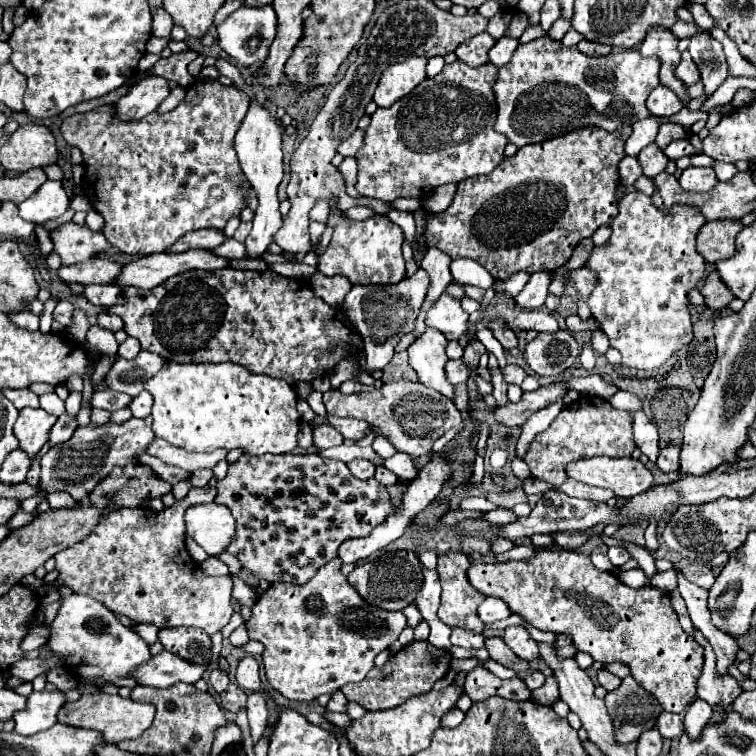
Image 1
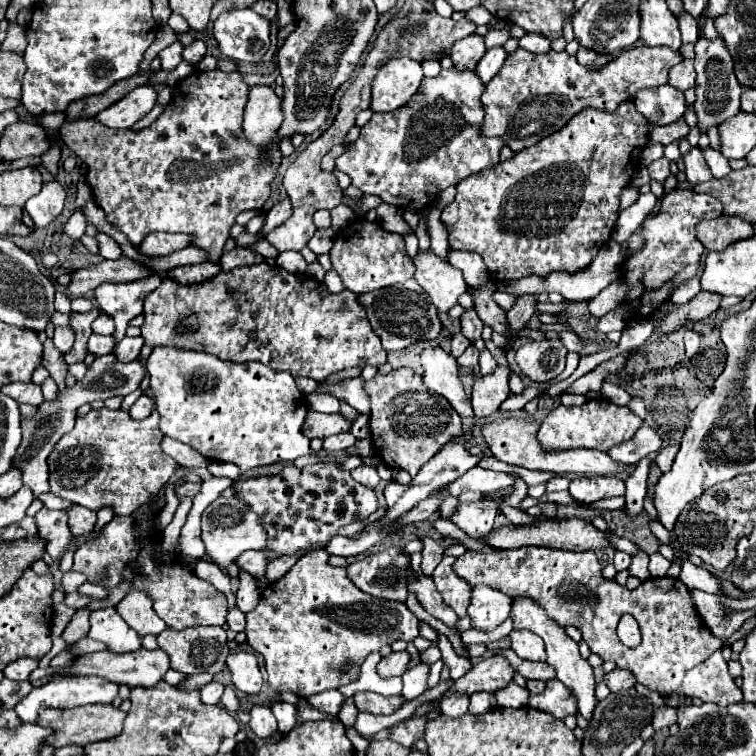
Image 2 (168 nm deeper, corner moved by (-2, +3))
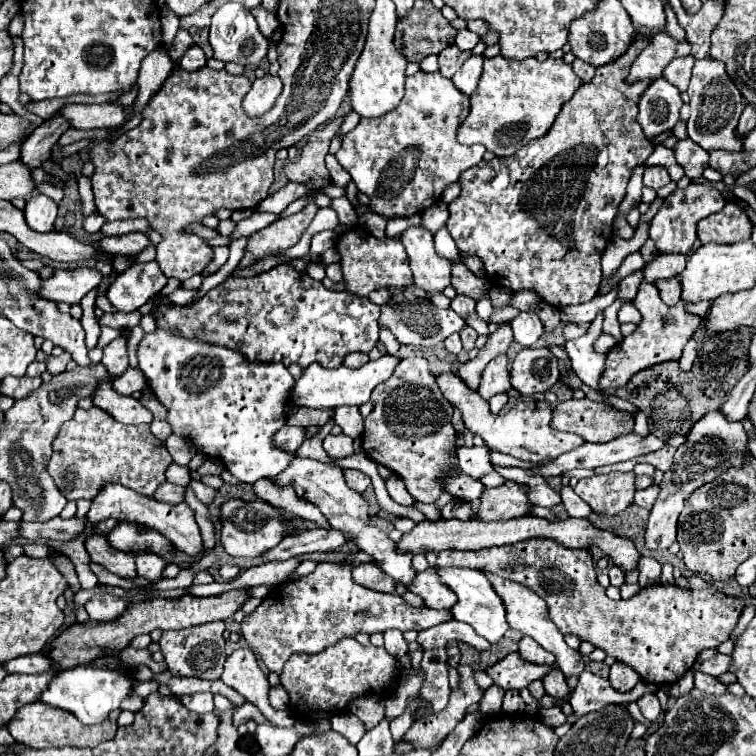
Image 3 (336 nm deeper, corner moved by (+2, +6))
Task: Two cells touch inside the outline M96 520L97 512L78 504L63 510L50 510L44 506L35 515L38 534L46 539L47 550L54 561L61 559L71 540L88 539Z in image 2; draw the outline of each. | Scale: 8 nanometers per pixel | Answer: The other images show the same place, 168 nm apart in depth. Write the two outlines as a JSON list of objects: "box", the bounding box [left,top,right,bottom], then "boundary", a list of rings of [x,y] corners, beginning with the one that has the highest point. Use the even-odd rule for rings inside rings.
[{"box":[63,504,97,539],"boundary":[[[71,504],[66,509],[63,509],[63,512],[68,517],[68,527],[74,539],[81,537],[88,539],[88,535],[93,532],[96,524],[97,512],[78,504]]]},{"box":[35,507,74,561],"boundary":[[[42,507],[35,515],[38,534],[46,539],[47,550],[52,560],[59,561],[74,539],[68,527],[68,517],[63,510],[50,510]]]}]

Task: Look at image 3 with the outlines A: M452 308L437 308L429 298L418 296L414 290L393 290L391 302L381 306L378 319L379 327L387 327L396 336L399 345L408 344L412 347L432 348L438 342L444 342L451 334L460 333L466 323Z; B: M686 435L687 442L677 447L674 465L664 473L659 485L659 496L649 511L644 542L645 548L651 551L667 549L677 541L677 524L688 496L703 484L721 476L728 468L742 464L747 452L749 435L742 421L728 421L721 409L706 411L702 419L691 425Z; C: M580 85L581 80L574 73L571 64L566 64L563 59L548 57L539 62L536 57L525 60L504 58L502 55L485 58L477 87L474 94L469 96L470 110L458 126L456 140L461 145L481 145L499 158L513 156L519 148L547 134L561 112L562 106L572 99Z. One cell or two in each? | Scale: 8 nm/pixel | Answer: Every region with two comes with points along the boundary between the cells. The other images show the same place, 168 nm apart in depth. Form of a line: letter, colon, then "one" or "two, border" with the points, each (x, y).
A: one
B: one
C: one

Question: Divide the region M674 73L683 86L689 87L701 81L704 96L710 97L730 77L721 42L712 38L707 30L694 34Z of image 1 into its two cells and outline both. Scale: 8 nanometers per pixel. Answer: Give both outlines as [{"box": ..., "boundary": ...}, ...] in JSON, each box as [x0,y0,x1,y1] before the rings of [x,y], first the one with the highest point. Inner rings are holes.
[{"box":[687,30,730,97],"boundary":[[[703,30],[690,38],[687,51],[700,71],[703,94],[710,97],[730,77],[722,44]]]},{"box":[674,50,701,87],"boundary":[[[687,50],[682,52],[680,62],[678,63],[678,66],[676,66],[674,73],[677,81],[683,86],[689,87],[698,83],[698,81],[701,81],[700,71],[698,70],[696,63],[692,61],[692,57]]]}]

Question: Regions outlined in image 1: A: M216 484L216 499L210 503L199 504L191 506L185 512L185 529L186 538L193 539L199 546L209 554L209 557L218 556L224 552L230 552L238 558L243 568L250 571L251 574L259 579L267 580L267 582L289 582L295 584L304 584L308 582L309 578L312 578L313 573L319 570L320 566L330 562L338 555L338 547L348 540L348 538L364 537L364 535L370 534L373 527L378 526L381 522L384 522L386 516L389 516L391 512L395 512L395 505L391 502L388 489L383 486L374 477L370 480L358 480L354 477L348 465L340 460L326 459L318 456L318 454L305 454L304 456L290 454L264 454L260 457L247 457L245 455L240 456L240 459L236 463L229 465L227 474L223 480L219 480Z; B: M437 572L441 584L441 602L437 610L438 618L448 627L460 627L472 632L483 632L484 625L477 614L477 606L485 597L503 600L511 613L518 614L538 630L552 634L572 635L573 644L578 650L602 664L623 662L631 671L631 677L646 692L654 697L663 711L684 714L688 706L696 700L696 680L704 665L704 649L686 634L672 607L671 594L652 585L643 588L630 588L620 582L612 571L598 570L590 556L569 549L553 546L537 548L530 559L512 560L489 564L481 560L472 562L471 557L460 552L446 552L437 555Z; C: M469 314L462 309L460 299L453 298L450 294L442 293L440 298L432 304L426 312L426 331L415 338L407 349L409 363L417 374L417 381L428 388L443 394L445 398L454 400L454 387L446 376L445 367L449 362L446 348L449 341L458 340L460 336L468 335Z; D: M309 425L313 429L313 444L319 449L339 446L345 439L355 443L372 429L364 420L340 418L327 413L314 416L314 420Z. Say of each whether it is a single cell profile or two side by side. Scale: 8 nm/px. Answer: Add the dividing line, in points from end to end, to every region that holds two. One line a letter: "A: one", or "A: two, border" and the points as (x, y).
A: two, border (215, 502), (224, 505), (235, 522), (235, 537), (227, 547), (227, 551)
B: two, border (471, 561), (466, 571), (467, 580), (484, 597)
C: two, border (427, 327), (436, 329), (449, 340)
D: two, border (312, 428), (316, 424), (326, 422), (345, 438)

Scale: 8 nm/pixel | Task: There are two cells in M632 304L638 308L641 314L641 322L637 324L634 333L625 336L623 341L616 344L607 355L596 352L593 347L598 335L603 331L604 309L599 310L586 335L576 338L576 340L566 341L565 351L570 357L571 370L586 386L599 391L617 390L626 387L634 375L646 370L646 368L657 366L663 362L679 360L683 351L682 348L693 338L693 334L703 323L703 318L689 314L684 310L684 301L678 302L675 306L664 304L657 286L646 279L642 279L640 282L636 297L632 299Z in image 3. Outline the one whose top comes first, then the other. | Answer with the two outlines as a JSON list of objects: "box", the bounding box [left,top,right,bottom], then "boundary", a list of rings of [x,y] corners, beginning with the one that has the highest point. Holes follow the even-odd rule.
[{"box":[599,279,703,391],"boundary":[[[642,279],[640,282],[636,297],[632,299],[632,304],[638,308],[641,314],[641,322],[637,324],[634,333],[625,336],[623,341],[616,344],[606,355],[605,370],[599,381],[603,391],[626,387],[634,375],[646,370],[646,368],[657,366],[663,362],[679,360],[683,351],[682,348],[693,338],[693,334],[703,323],[703,318],[689,314],[684,310],[684,301],[678,302],[675,306],[664,304],[657,286],[646,279]]]},{"box":[565,309,606,391],"boundary":[[[604,309],[599,310],[586,335],[576,340],[568,340],[565,345],[573,373],[586,386],[599,391],[601,391],[599,381],[605,370],[606,355],[596,352],[593,345],[603,331],[602,322],[604,322]]]}]

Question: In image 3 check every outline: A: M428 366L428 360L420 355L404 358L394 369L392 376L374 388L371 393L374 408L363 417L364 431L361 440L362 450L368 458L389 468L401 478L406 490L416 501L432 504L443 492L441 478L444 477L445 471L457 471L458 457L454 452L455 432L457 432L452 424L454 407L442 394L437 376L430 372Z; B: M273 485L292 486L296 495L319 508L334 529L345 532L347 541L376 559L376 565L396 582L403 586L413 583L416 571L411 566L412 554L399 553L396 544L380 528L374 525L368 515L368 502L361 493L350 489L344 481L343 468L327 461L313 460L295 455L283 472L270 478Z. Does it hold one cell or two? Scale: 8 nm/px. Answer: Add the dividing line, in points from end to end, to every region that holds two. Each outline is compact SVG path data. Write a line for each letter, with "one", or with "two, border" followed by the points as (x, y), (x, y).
A: one
B: one

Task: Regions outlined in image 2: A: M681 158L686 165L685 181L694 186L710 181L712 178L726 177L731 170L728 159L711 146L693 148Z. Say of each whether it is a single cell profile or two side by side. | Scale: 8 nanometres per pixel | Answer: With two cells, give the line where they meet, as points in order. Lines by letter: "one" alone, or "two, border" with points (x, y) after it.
A: two, border (700, 148), (703, 159), (713, 177)

